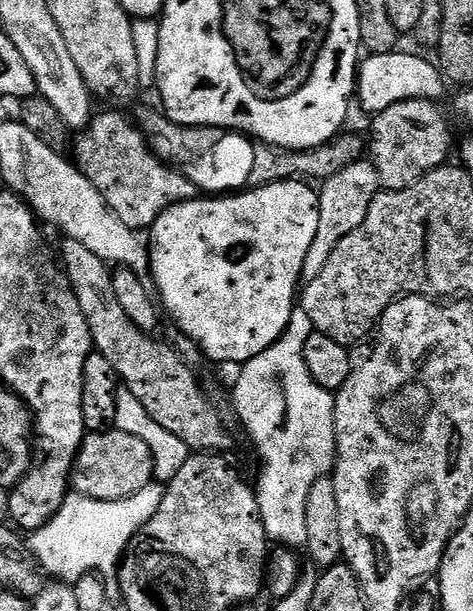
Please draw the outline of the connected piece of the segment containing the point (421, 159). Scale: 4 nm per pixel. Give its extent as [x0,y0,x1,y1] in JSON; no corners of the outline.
[368,99,454,189]

